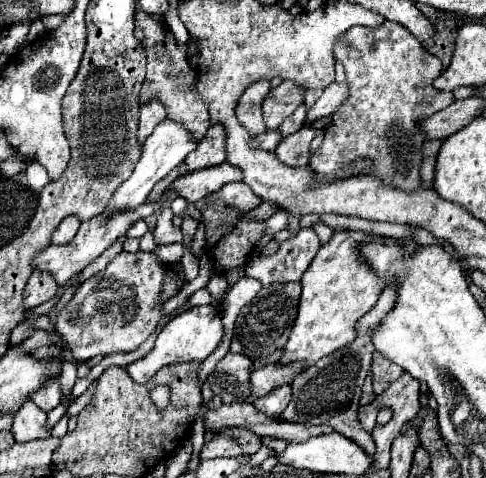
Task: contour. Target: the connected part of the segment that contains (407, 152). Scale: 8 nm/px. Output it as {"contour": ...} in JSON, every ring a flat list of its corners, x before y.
{"contour":[[384,22,378,28,354,26,350,28,336,44,336,58,346,68,346,80,350,84,350,98,342,104,338,112,332,114,332,124,324,130,322,146,312,154,310,168,318,174,334,176,342,168,354,164,356,160,368,160,368,166,360,172,366,176,380,178,386,186,402,190,420,190,424,184,420,180,420,162,422,162,422,144,426,136,418,128,418,122,426,120,434,112,448,108,454,102,452,92,442,92,432,86,432,80,442,72,440,60,430,54,402,24]]}

